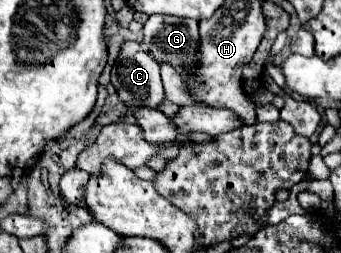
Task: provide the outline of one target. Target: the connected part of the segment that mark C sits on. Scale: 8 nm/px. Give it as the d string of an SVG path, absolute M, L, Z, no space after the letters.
M126 42L112 68L112 84L124 104L158 108L164 100L160 64L140 48L138 42Z

